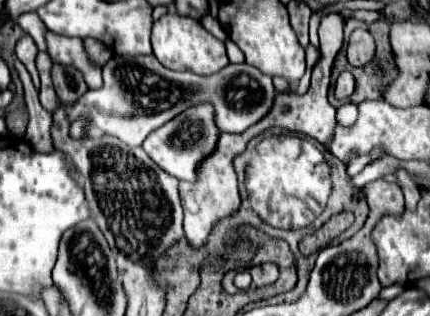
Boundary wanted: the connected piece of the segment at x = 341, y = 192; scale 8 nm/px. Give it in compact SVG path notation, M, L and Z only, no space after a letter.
M324 151L324 155L326 155L328 165L332 167L332 195L330 195L330 201L328 201L326 209L322 211L318 225L314 229L318 229L322 223L326 223L336 213L352 211L356 215L356 221L346 231L346 237L352 237L358 229L362 229L362 225L368 217L368 203L366 203L364 189L358 189L350 183L350 175L346 173L346 165L340 159L330 155L328 151Z

